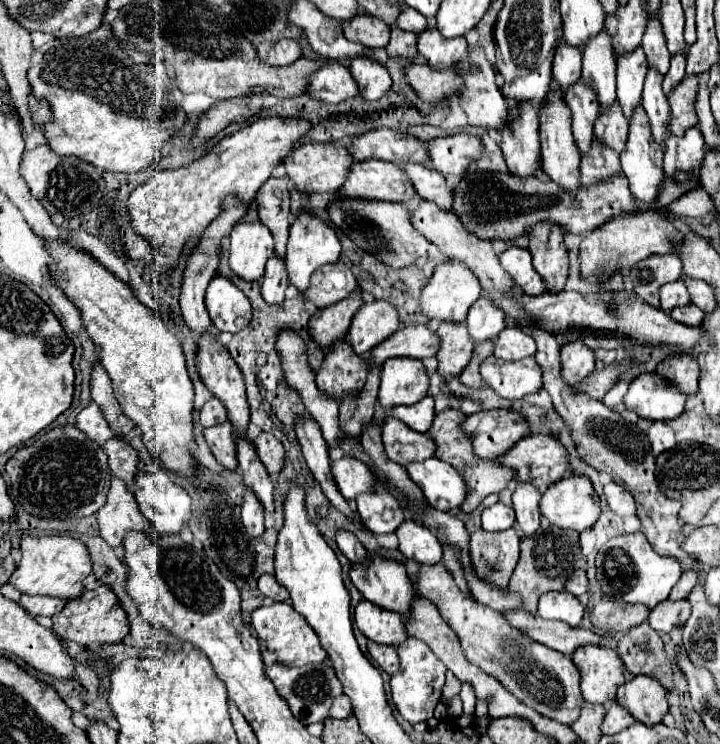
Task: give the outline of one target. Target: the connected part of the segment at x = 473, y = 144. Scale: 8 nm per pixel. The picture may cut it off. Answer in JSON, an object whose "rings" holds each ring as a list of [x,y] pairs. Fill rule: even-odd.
{"rings":[[[458,133],[448,137],[438,137],[428,143],[430,167],[440,171],[442,175],[462,177],[470,163],[474,163],[482,153],[480,137]]]}

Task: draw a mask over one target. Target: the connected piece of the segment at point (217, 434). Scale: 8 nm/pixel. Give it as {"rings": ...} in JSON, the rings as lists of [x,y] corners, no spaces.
{"rings":[[[230,421],[214,425],[210,429],[204,429],[204,439],[218,463],[222,463],[226,469],[238,467],[234,427],[230,427]]]}

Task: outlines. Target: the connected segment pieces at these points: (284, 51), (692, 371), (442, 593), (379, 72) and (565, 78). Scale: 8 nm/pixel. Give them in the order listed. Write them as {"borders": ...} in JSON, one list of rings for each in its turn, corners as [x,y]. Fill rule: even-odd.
{"borders":[[[[280,39],[278,43],[262,43],[262,47],[258,47],[258,53],[262,61],[276,67],[290,65],[302,57],[302,51],[296,39]]],[[[672,355],[658,363],[656,373],[666,381],[672,381],[680,391],[692,395],[698,391],[700,367],[692,355]]],[[[442,563],[420,565],[416,593],[438,607],[442,619],[456,631],[462,651],[472,665],[480,667],[488,675],[494,675],[516,699],[540,715],[564,725],[572,725],[578,719],[580,707],[584,703],[580,693],[580,671],[568,655],[562,655],[550,647],[542,647],[540,643],[534,643],[534,639],[526,639],[522,631],[506,623],[506,617],[500,611],[494,611],[470,595],[458,591],[454,577]]],[[[366,57],[352,59],[350,71],[352,71],[354,79],[358,81],[362,97],[366,97],[368,101],[380,99],[392,85],[386,65],[374,61],[374,59],[366,59]]],[[[558,43],[554,53],[554,85],[562,91],[568,89],[574,81],[580,79],[582,69],[582,51],[574,51],[574,47],[566,47],[566,43]]]]}

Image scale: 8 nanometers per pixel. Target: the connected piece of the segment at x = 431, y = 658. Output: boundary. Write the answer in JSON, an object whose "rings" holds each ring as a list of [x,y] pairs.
{"rings":[[[408,637],[396,649],[398,649],[398,657],[400,657],[400,669],[390,679],[392,701],[394,701],[396,709],[398,709],[398,713],[408,723],[414,725],[414,723],[420,723],[420,721],[428,721],[434,715],[434,707],[442,699],[442,685],[444,685],[446,667],[430,651],[430,647],[424,641],[418,641],[416,637]]]}

